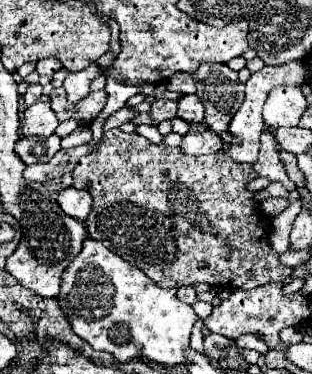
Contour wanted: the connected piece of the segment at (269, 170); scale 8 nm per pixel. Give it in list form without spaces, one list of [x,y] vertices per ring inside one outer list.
[[[266,129],[260,137],[260,157],[258,161],[252,165],[260,177],[268,177],[270,181],[280,181],[284,187],[290,187],[290,189],[296,189],[294,183],[288,179],[286,175],[286,169],[280,161],[280,147],[278,147],[278,141],[274,139],[274,133],[270,129]]]

